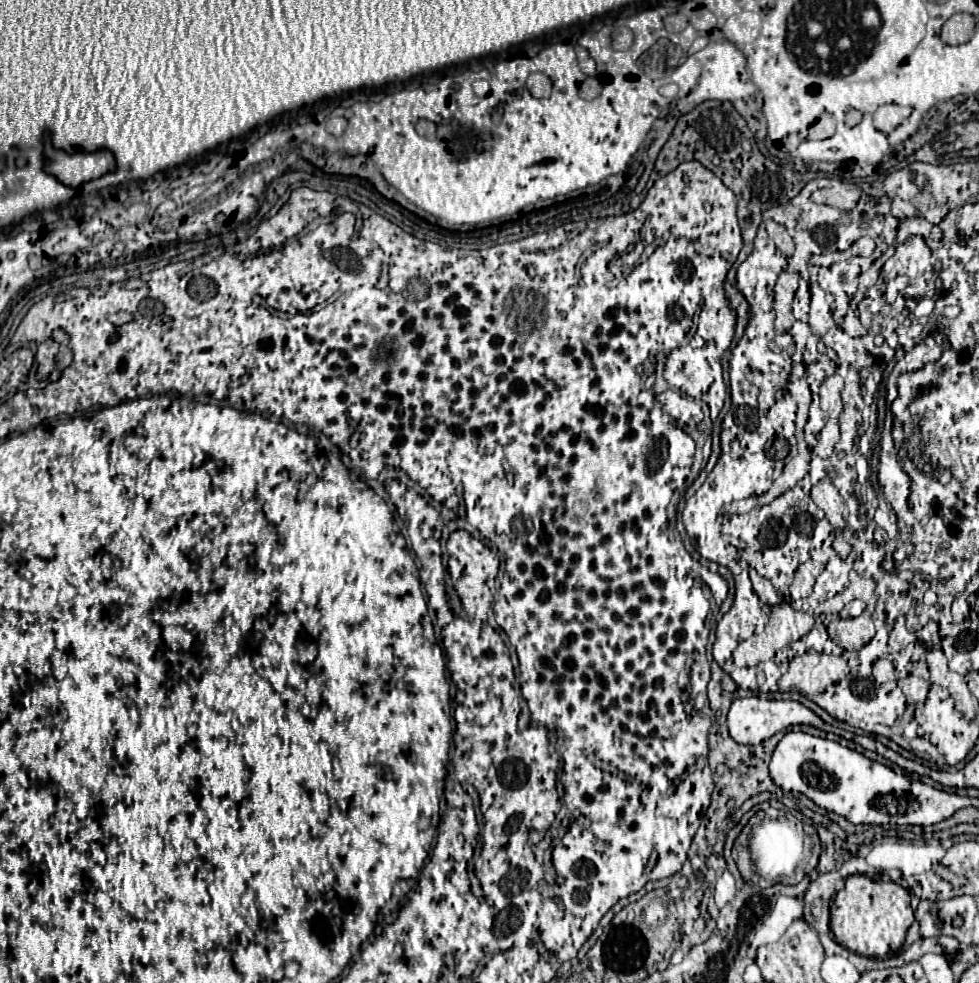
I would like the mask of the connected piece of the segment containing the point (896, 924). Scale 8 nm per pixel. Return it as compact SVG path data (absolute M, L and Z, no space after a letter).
M853 875L845 879L845 887L837 891L831 903L831 929L835 939L849 951L873 959L895 955L903 943L905 933L913 923L913 909L909 891L891 879L871 879L867 875Z

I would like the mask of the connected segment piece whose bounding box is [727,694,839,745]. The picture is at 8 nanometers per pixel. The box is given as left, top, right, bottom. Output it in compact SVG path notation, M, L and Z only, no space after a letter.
M757 695L749 697L749 699L735 699L731 703L729 715L727 715L727 727L729 727L729 735L733 737L733 741L741 743L741 745L757 745L769 737L773 737L775 733L787 729L789 725L813 725L817 729L823 731L833 731L837 733L839 729L827 725L821 717L817 717L809 707L805 707L803 703L792 700L774 700L769 699L766 695Z

